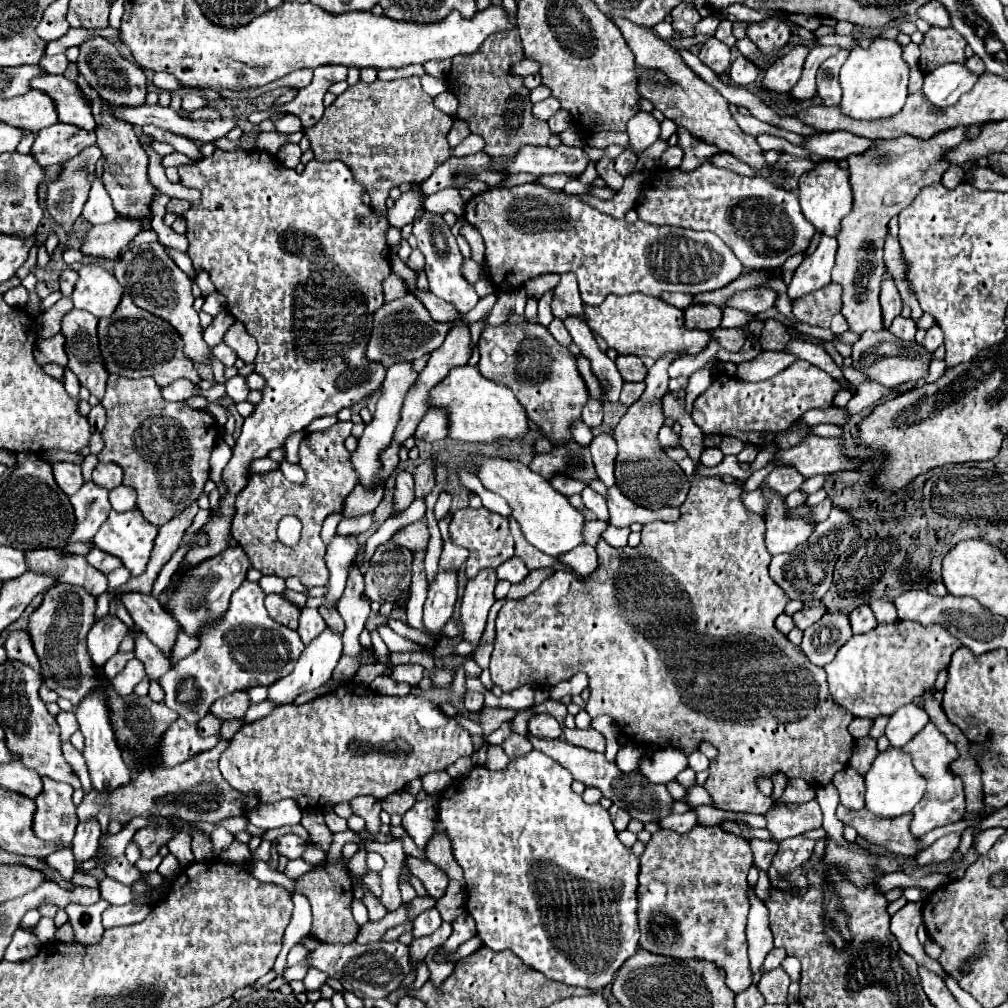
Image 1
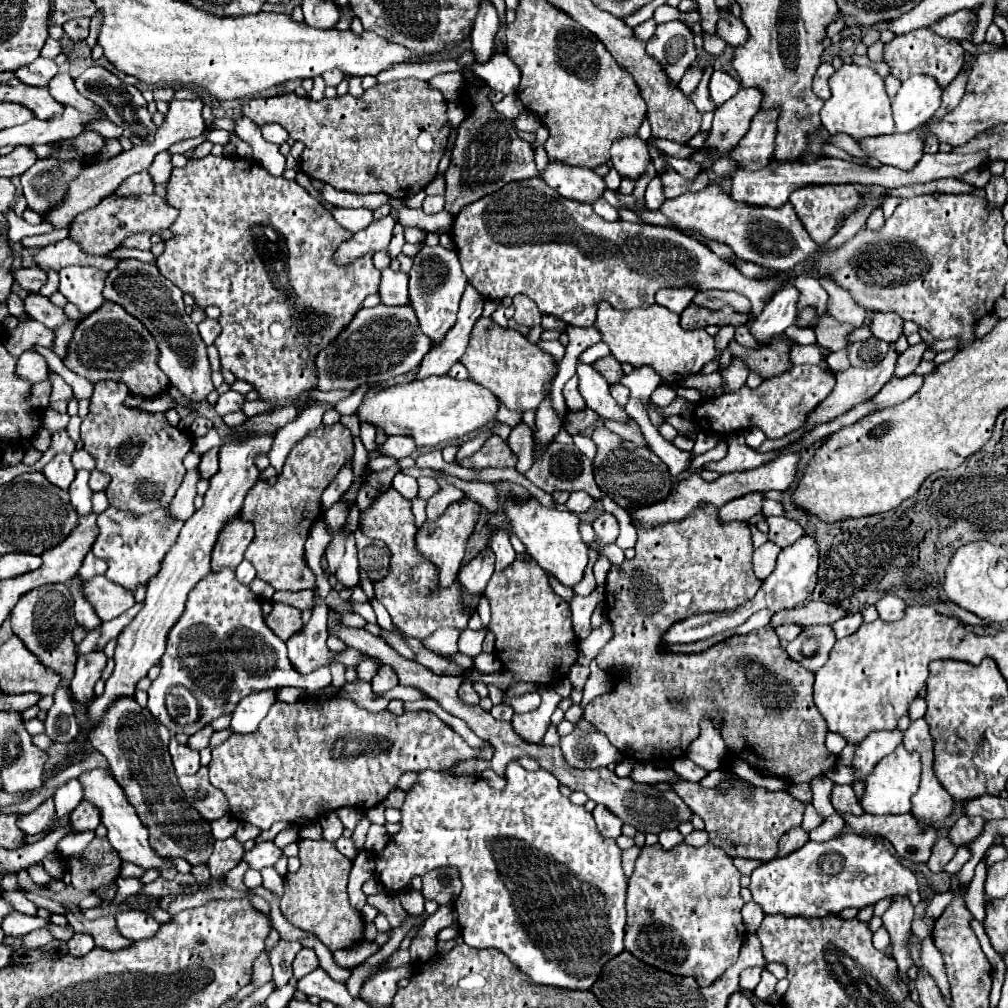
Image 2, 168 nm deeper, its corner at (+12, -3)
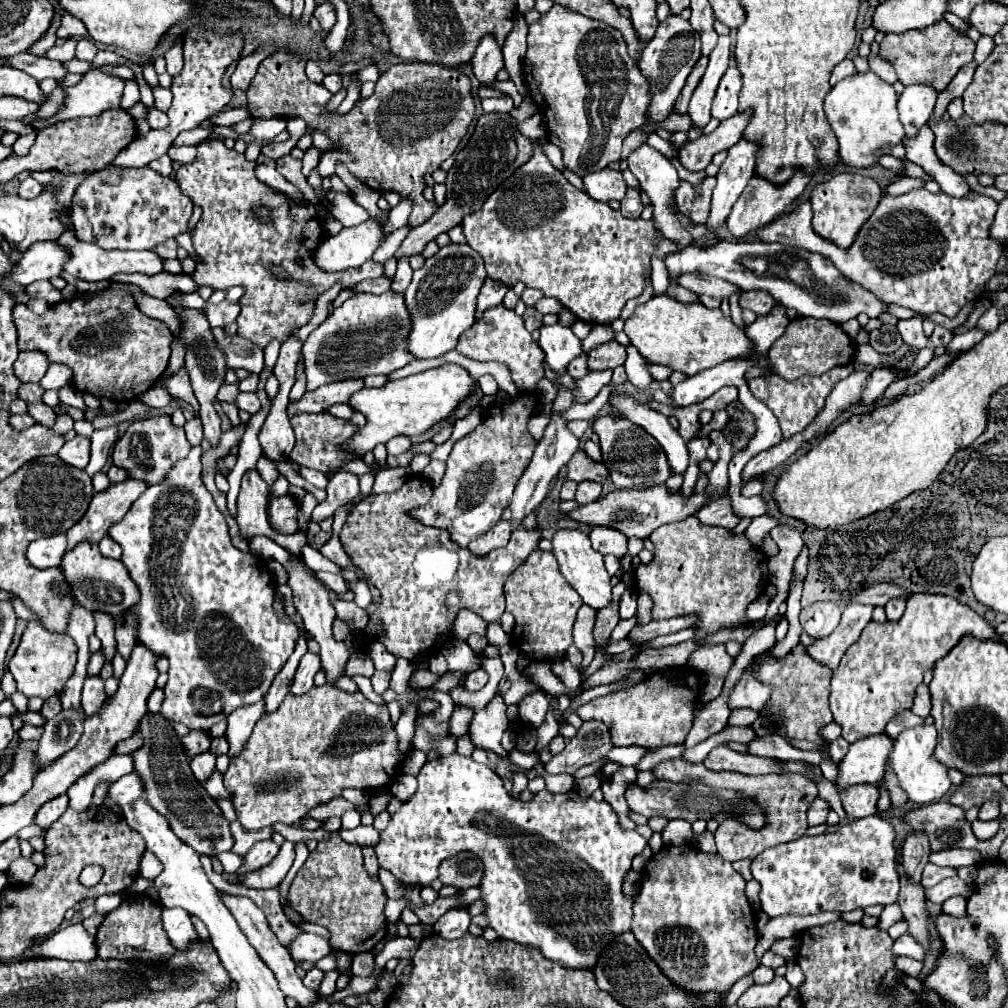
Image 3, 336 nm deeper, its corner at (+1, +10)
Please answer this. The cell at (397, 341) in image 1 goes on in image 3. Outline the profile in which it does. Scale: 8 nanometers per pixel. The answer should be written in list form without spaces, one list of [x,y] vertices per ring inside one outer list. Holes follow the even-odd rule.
[[[399,292],[355,294],[339,308],[331,310],[327,320],[315,328],[303,346],[303,362],[307,372],[307,390],[337,380],[365,378],[369,374],[389,374],[413,360],[407,352],[407,336],[411,332],[411,314]]]

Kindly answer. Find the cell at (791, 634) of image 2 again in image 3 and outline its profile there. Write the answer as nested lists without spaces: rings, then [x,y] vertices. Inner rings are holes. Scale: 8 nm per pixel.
[[[815,602],[801,610],[801,626],[813,638],[829,636],[841,620],[841,608],[835,602]]]

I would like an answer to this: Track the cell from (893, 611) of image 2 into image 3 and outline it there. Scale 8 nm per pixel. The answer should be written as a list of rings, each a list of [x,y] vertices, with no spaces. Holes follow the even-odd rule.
[[[891,598],[885,606],[887,618],[889,620],[899,620],[901,614],[903,614],[903,608],[905,608],[905,598]]]

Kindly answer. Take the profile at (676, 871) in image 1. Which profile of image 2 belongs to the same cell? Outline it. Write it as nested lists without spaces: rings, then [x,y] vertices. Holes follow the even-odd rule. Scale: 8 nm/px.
[[[684,843],[670,851],[664,851],[660,845],[642,847],[634,875],[628,879],[628,923],[624,947],[646,965],[654,965],[656,969],[672,975],[694,977],[698,985],[712,985],[712,981],[722,977],[724,971],[738,961],[738,953],[746,937],[746,927],[740,915],[742,905],[740,873],[734,867],[732,857],[728,857],[722,849],[714,845],[690,847]]]

